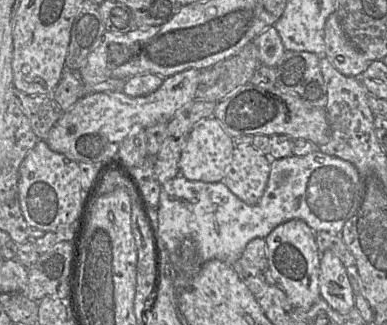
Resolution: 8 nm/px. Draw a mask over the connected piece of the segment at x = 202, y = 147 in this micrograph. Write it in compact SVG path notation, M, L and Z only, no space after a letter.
M213 116L203 119L194 126L182 150L179 160L180 175L191 181L203 181L207 183L221 182L231 162L234 148L234 139L224 131L218 119Z

